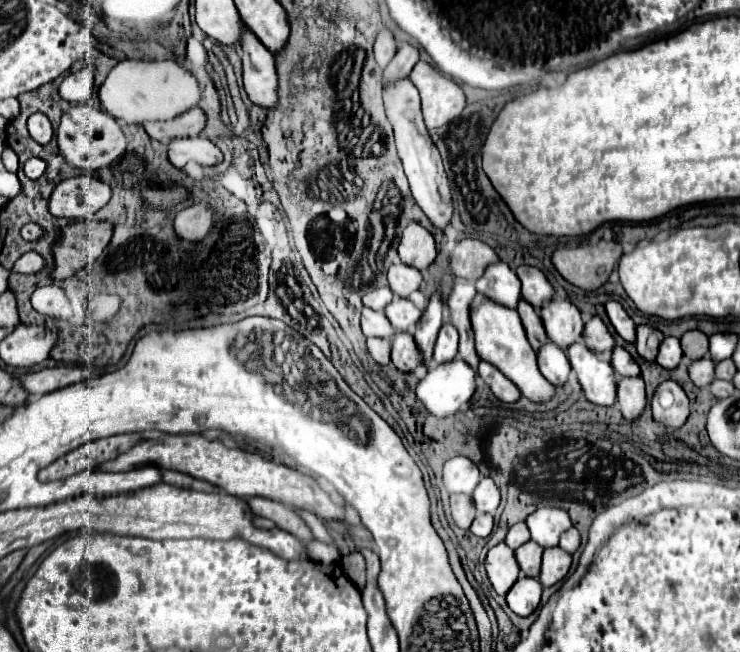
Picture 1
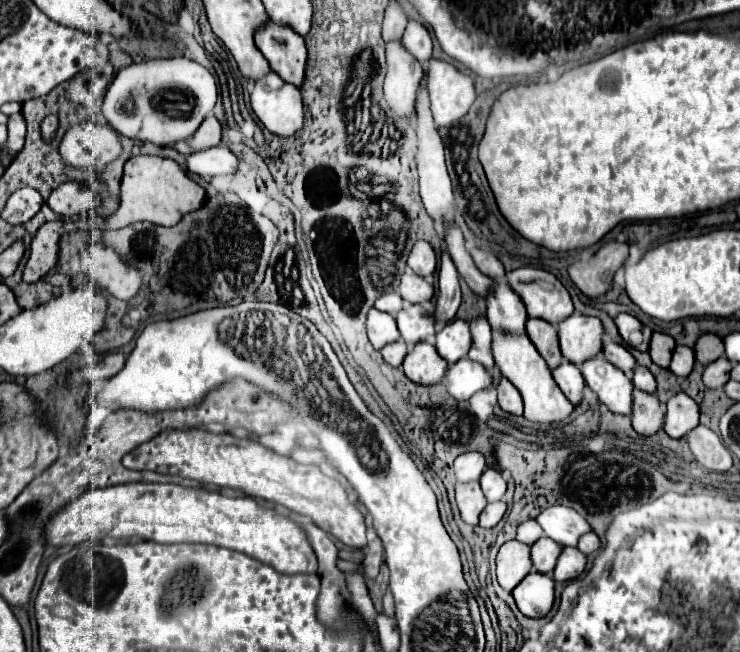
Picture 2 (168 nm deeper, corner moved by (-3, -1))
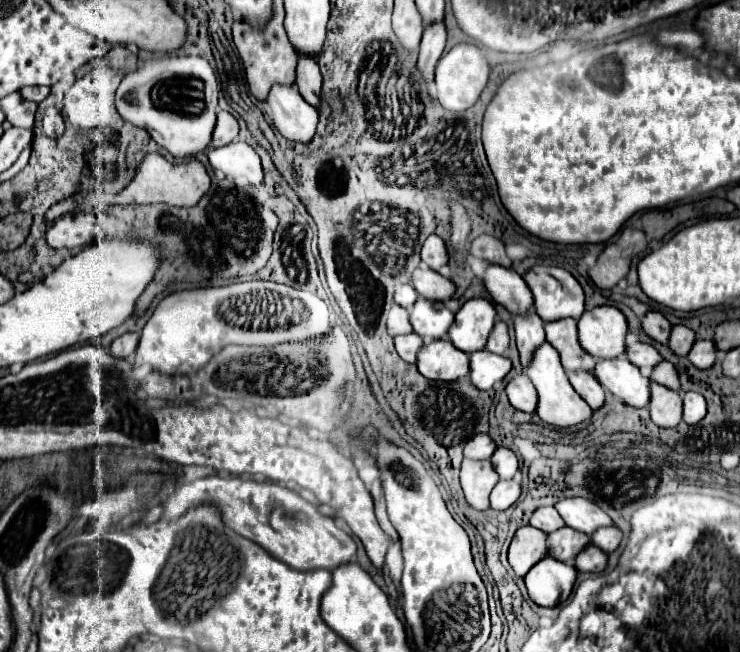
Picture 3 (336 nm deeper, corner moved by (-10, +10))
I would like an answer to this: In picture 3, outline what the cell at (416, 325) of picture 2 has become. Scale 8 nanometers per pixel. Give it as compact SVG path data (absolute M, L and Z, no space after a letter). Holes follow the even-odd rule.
M418 297L416 305L410 311L410 323L424 341L432 341L440 337L448 339L448 329L452 321L454 321L454 313L446 309L444 303L426 301L424 297Z

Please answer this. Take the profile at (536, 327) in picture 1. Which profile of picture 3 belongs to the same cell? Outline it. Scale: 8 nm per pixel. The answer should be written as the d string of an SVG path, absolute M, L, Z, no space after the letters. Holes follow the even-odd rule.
M560 319L544 325L546 329L546 341L560 353L562 365L566 371L592 371L596 367L596 359L580 347L578 333L576 333L576 321L574 319Z

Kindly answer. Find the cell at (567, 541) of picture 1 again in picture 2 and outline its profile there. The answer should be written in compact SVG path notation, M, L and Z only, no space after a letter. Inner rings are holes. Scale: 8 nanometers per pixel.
M587 532L585 536L581 536L577 548L579 548L583 554L595 552L595 550L599 548L599 538L597 538L597 534L595 534L595 532Z

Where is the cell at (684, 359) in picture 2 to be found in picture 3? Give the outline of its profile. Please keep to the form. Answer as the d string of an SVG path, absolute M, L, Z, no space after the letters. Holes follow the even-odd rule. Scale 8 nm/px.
M696 341L692 351L688 353L688 359L700 369L710 369L716 363L716 345L714 345L714 341Z

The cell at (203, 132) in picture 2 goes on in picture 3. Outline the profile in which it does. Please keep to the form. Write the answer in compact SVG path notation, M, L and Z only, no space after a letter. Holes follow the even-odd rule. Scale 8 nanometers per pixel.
M218 109L218 121L216 121L216 129L214 129L212 147L224 147L224 145L232 143L236 137L238 137L238 121L228 111Z

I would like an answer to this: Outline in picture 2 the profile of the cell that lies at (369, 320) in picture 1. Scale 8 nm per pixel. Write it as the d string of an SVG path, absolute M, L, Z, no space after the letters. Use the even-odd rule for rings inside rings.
M375 308L369 310L369 316L367 316L367 334L369 334L373 348L377 348L377 350L383 348L385 344L399 340L395 318L391 314L379 312Z

